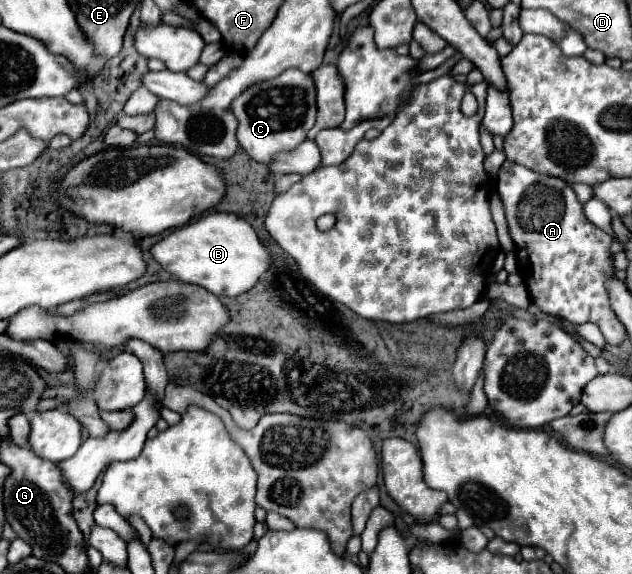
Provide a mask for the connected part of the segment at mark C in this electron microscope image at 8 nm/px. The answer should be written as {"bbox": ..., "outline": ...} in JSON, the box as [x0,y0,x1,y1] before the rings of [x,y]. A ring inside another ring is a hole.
{"bbox":[232,69,316,165],"outline":[[[288,69],[276,79],[248,87],[232,107],[238,117],[238,143],[258,163],[270,165],[278,153],[296,149],[316,121],[316,89],[310,75]]]}

